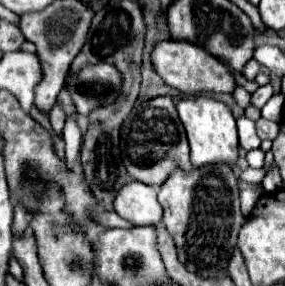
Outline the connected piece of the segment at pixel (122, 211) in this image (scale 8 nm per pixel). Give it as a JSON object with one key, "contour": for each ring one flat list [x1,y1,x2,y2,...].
{"contour":[[143,182,125,184,115,196,115,212,133,222,135,226,151,226,161,222,163,208,157,202,157,190,153,186,145,186]]}

